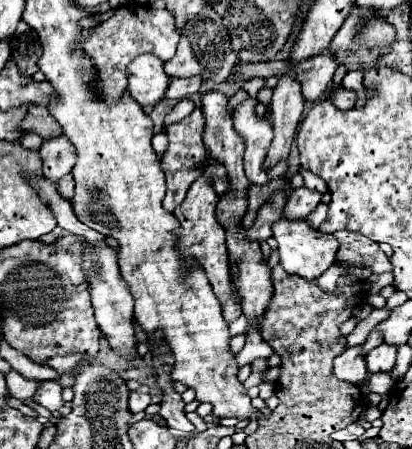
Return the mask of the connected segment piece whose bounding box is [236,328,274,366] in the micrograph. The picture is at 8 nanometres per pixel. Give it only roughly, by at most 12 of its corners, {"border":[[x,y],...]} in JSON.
{"border":[[256,328],[246,330],[246,344],[236,354],[238,366],[270,358],[274,350]]}

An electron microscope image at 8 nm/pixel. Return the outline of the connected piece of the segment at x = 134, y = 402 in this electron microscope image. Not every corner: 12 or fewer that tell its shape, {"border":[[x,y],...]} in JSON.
{"border":[[130,394],[130,412],[144,412],[150,404],[150,394]]}

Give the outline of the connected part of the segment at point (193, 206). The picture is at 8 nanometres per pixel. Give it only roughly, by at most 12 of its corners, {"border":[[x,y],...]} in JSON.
{"border":[[210,178],[174,210],[184,256],[196,256],[226,322],[242,314],[226,228]]}

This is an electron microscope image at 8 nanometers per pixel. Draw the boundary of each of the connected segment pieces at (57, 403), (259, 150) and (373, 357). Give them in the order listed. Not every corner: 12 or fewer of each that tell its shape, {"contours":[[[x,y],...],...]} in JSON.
{"contours":[[[40,382],[34,402],[56,412],[64,406],[62,386]],[[248,98],[234,108],[234,128],[246,138],[244,172],[250,186],[270,182],[264,160],[272,124]],[[386,342],[366,356],[368,372],[390,372],[396,346]]]}

